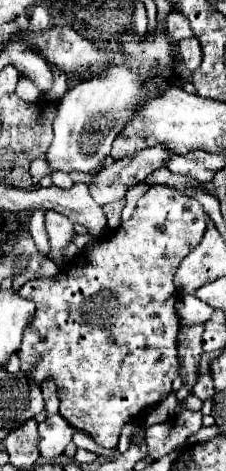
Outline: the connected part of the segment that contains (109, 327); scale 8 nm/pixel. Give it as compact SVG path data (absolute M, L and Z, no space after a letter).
M153 185L147 189L147 193L137 201L137 207L135 207L135 213L131 215L131 219L123 221L115 233L111 237L105 237L101 239L93 249L87 249L87 251L81 251L73 261L75 263L69 263L65 269L61 269L55 277L49 277L49 279L33 279L33 281L27 281L21 289L19 289L19 295L33 301L37 311L35 311L35 317L33 321L29 323L29 327L25 329L25 339L21 343L21 351L17 353L19 359L21 359L21 371L29 373L29 377L41 385L43 381L47 381L49 377L55 381L57 385L57 397L61 401L61 407L59 407L59 413L69 421L71 427L75 429L81 429L83 433L91 435L93 441L101 447L107 447L107 449L115 449L117 447L117 441L119 441L119 435L121 435L121 429L123 425L127 425L129 421L137 419L139 415L143 415L147 409L155 407L159 401L163 401L169 393L171 393L171 375L169 371L175 367L175 375L179 373L179 357L177 357L177 331L179 331L179 317L177 317L177 309L175 309L175 303L177 303L177 289L173 285L173 275L177 271L177 265L181 263L181 259L193 251L199 243L201 243L201 237L207 229L207 223L209 223L209 217L205 215L203 207L195 201L195 199L189 199L181 193L177 193L175 189L171 187L165 187L165 185Z

